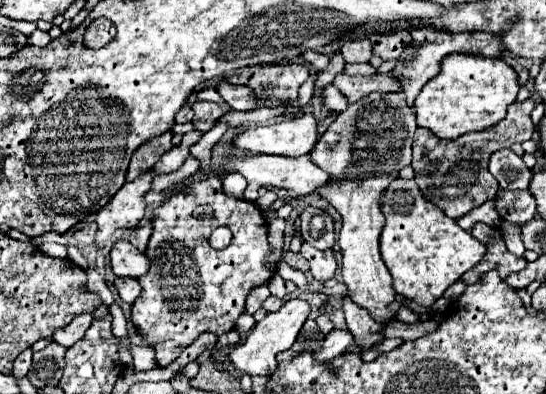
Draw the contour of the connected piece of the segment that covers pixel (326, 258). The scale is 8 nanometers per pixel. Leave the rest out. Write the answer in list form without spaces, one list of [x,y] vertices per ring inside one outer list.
[[[304,243],[300,253],[308,259],[310,263],[310,271],[314,275],[314,279],[318,281],[326,281],[326,279],[332,279],[334,277],[334,271],[336,271],[336,259],[334,259],[334,253],[332,251],[318,251],[316,247]]]

